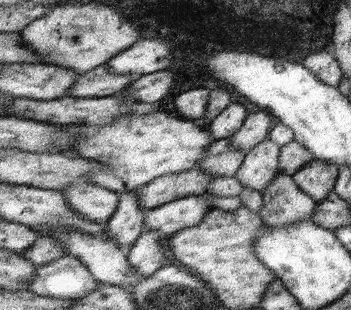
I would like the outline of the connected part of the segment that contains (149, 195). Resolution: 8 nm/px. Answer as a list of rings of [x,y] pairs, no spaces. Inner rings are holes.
[[[200,168],[164,175],[136,190],[142,209],[156,209],[179,198],[200,196],[207,193],[207,185],[216,178]]]

